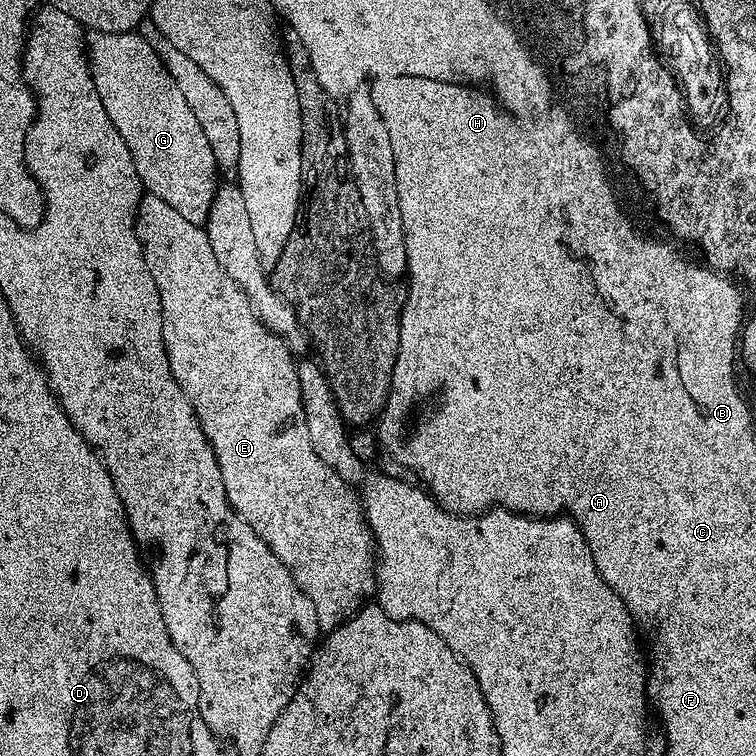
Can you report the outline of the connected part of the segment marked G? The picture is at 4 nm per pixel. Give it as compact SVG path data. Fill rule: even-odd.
M89 31L86 36L86 51L98 98L102 98L102 106L106 106L110 122L114 122L114 130L122 134L122 140L130 150L130 156L134 158L134 166L143 189L149 195L169 203L182 218L203 227L218 189L218 169L210 142L207 141L206 134L202 134L202 126L198 126L194 119L182 90L178 90L178 82L170 78L166 66L160 61L150 42L140 36L139 31Z

